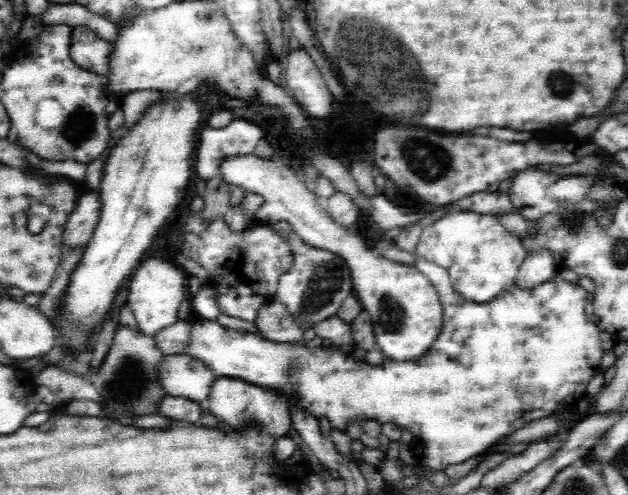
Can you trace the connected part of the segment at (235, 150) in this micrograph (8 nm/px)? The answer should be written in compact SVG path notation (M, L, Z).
M234 119L221 129L204 126L197 135L194 151L196 177L206 181L218 176L218 165L224 157L251 154L263 134L258 125L244 119Z

